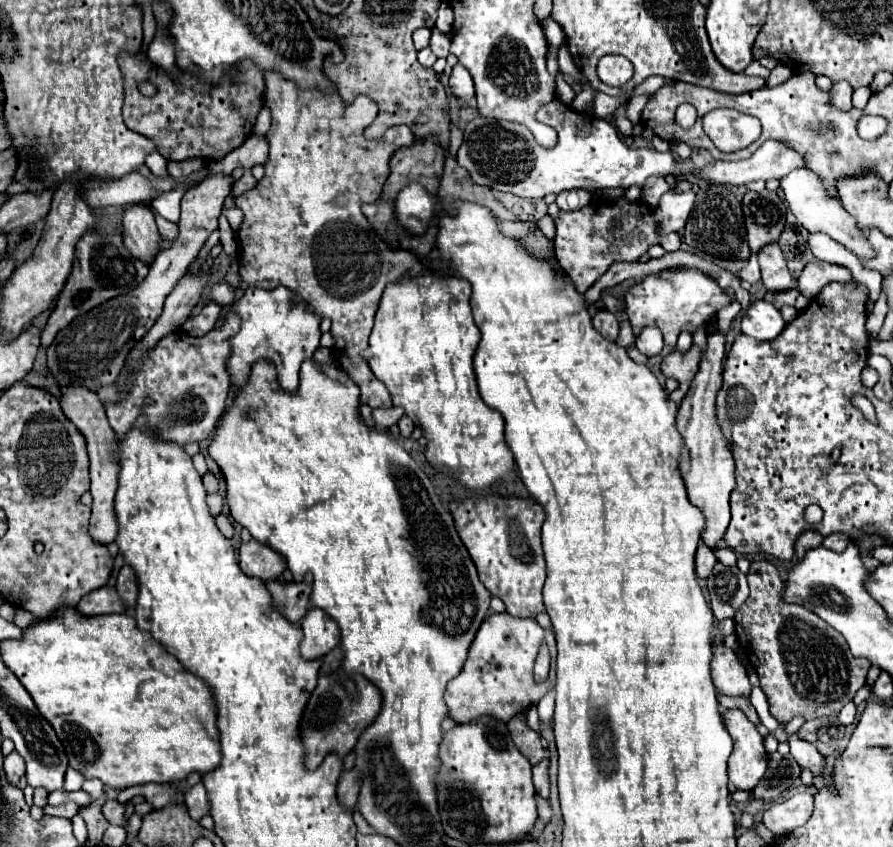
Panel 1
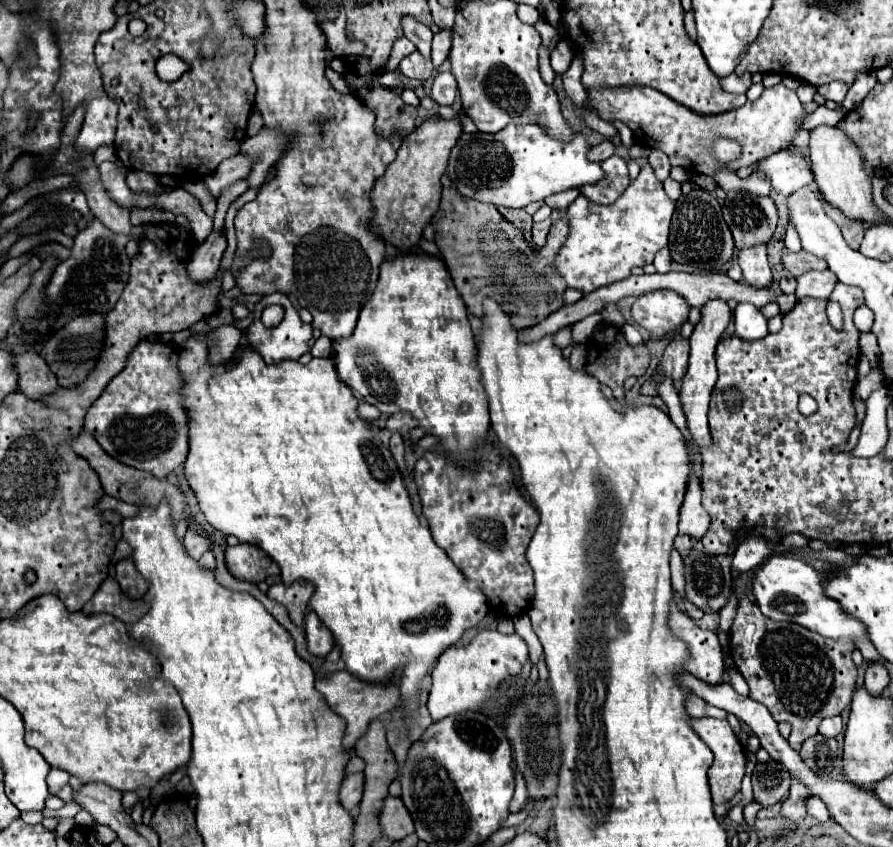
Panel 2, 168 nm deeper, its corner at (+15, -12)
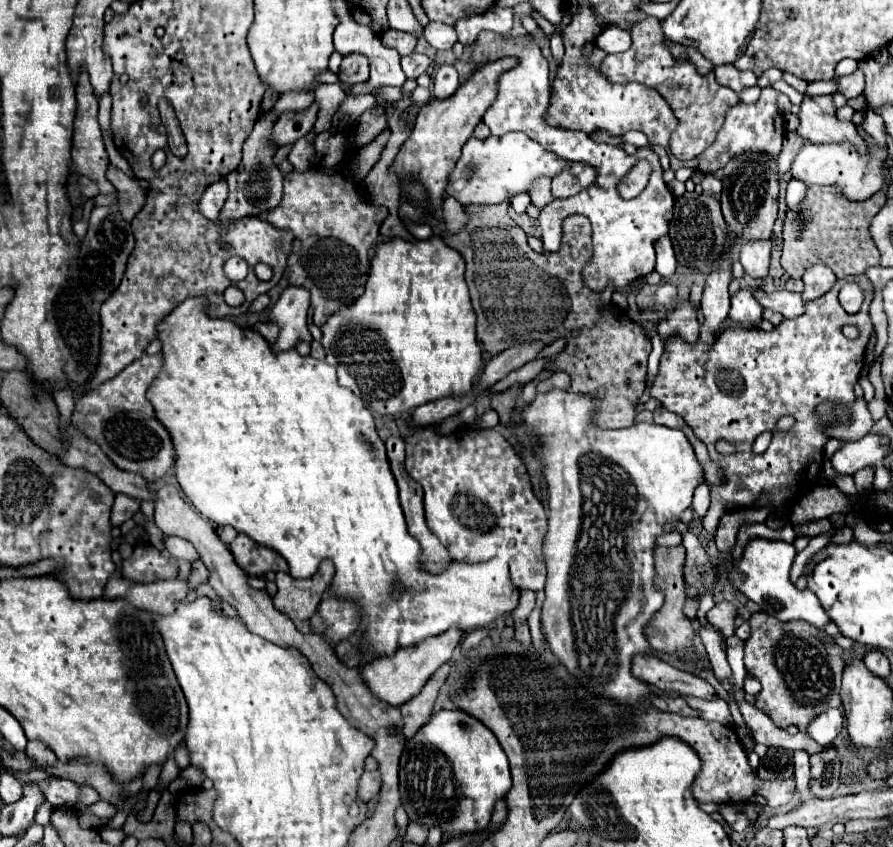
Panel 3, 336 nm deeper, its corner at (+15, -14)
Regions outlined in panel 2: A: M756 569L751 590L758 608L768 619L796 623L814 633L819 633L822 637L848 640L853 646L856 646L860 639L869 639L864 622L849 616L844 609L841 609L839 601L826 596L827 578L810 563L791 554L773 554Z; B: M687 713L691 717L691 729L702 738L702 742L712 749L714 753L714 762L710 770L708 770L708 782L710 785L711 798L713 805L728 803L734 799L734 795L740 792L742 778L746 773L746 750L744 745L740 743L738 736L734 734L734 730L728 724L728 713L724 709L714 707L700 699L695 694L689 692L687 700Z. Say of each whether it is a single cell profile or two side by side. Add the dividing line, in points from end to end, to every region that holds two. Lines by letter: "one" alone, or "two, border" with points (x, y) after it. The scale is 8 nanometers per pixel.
A: one
B: two, border (691, 718), (716, 717), (726, 719)

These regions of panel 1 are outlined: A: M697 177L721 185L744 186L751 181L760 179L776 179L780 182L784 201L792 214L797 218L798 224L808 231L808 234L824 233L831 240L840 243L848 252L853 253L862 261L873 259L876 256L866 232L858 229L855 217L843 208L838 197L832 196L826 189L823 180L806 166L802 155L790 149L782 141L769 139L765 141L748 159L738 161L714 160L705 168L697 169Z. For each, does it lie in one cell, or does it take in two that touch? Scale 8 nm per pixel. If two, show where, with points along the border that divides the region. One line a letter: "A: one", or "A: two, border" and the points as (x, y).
A: two, border (806, 167), (794, 169), (777, 179)

